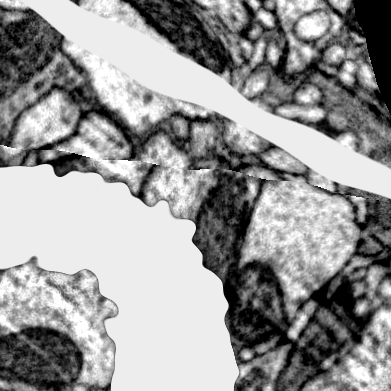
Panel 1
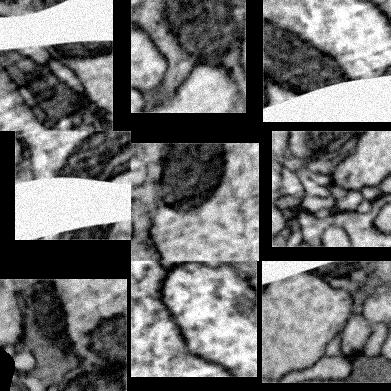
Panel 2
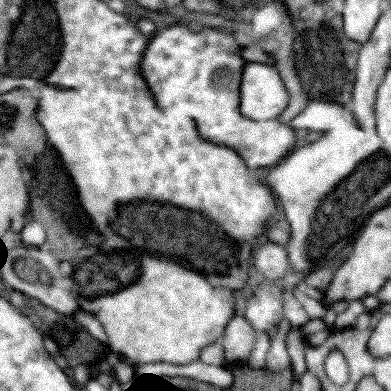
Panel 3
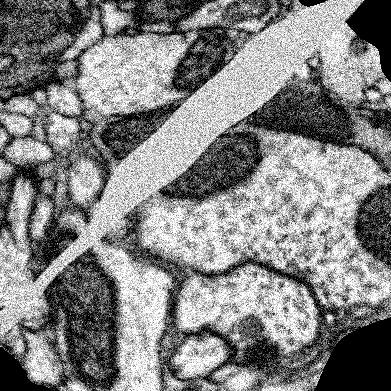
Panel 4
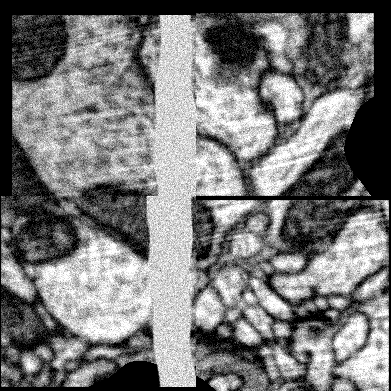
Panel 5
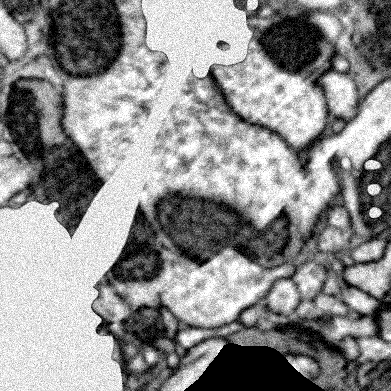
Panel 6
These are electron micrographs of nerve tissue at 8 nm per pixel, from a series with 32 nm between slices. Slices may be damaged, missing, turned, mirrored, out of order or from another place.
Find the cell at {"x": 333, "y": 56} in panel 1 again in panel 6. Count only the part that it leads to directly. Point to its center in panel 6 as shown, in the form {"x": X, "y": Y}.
{"x": 373, "y": 348}

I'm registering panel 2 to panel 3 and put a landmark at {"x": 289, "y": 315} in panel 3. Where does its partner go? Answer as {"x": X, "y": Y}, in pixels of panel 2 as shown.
{"x": 287, "y": 189}

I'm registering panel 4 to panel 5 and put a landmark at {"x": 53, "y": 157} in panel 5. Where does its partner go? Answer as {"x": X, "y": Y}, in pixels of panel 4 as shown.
{"x": 299, "y": 160}

